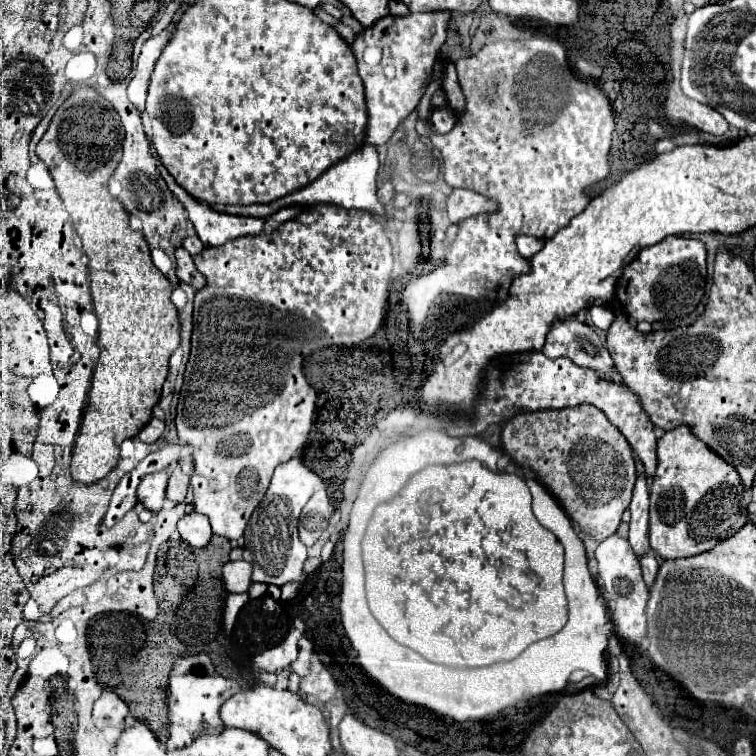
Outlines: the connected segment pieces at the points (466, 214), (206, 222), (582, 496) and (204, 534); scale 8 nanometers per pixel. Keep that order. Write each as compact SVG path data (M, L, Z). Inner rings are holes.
M453 190L453 194L447 200L447 212L451 222L461 222L477 214L493 214L497 210L499 206L495 200L473 190Z
M155 156L155 160L157 160L157 170L161 172L169 190L185 206L185 210L189 214L189 220L193 222L195 232L205 246L219 246L219 244L225 244L227 240L233 240L233 238L239 238L239 236L255 236L255 234L261 232L265 220L253 218L253 216L235 216L235 214L213 210L211 206L207 206L207 204L195 200L193 196L189 196L175 182L175 178L171 178L171 174L161 166L157 156Z
M577 406L561 410L541 410L541 412L521 412L503 426L503 448L513 462L525 466L533 476L547 486L547 490L561 502L565 512L573 522L579 524L579 530L597 538L599 542L615 534L621 524L623 512L629 508L631 492L637 480L633 450L625 436L607 420L607 416L595 406Z
M191 512L179 520L179 536L183 542L187 542L191 548L205 548L211 540L211 526L203 514Z

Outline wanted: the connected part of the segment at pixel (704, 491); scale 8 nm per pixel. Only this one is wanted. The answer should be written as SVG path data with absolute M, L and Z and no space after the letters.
M681 426L665 432L657 442L657 470L649 488L649 496L649 540L651 548L665 560L703 554L717 542L731 538L747 522L749 494L743 490L735 468L727 466L727 462L707 450L707 446L703 446L703 442L699 442L691 430L683 430Z

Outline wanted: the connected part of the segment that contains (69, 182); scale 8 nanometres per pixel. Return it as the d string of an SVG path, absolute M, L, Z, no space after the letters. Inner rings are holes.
M91 98L85 102L85 106L87 110L81 112L83 118L79 116L79 108L73 110L73 106L61 106L61 110L55 112L49 130L39 142L37 156L47 164L55 180L57 192L73 220L77 234L83 240L83 250L89 258L91 294L93 294L95 314L99 320L97 346L101 350L101 356L93 374L93 388L89 392L89 404L83 416L83 426L75 440L71 474L73 480L79 484L93 484L105 478L117 466L121 442L137 436L139 430L151 420L151 410L159 402L161 386L167 378L169 358L179 346L179 320L177 320L177 310L169 298L173 292L169 280L153 266L149 246L143 234L129 226L129 214L123 210L117 198L113 198L107 190L107 180L111 178L113 170L121 160L123 136L125 136L121 120L103 118L103 108L111 106L109 102L101 102L99 106L93 108L93 98ZM79 136L89 136L89 144L85 144L85 140L81 140Z

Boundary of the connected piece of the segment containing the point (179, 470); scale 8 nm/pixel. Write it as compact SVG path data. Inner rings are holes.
M185 458L183 462L179 462L179 466L173 470L169 484L167 484L167 498L175 504L185 500L187 488L189 488L189 478L191 478L191 470L193 470L193 460Z

